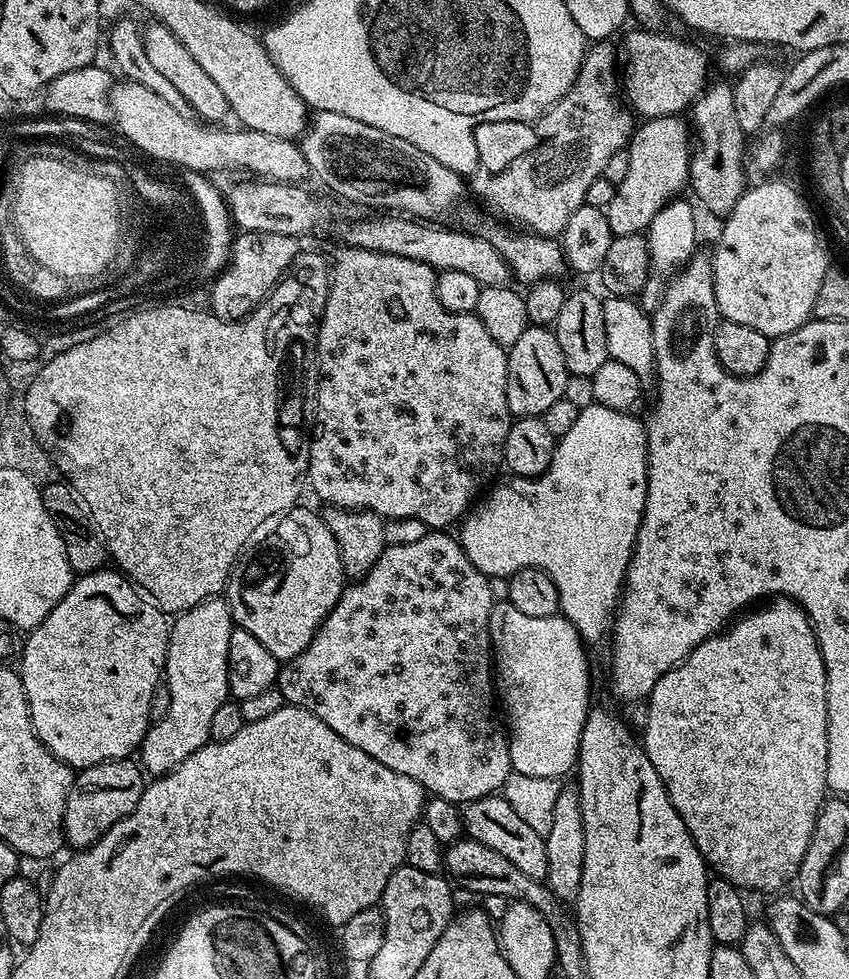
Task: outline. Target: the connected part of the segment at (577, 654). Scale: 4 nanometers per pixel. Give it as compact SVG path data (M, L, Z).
M496 600L493 603L488 629L494 661L494 687L498 693L499 707L506 717L512 770L530 778L559 781L560 776L577 767L580 735L590 711L588 695L592 692L592 680L588 677L588 656L584 653L586 645L578 630L564 615L522 614L522 610L518 610L511 600Z

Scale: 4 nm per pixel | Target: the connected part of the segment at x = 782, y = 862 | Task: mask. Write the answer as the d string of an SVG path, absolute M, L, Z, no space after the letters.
M776 600L776 608L770 609L772 612L764 606L758 612L749 611L744 614L749 616L741 615L727 630L703 640L678 667L671 668L656 683L652 695L646 701L648 717L646 726L642 730L642 743L644 753L648 755L654 770L658 770L658 778L662 778L666 786L666 794L674 810L678 810L682 822L686 822L686 830L694 834L708 832L708 841L700 844L700 853L704 856L705 865L719 879L728 880L741 890L749 888L752 892L777 891L776 893L779 893L784 890L779 888L786 887L791 880L793 883L799 877L802 858L806 858L810 838L816 829L816 819L828 792L826 782L828 703L826 702L826 666L822 662L820 647L804 607L797 600L782 604Z

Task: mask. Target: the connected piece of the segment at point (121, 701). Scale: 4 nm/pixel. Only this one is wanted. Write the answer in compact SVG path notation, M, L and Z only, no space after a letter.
M105 566L98 572L83 573L73 583L72 589L64 595L62 602L50 610L50 614L37 628L27 633L24 642L24 654L18 661L18 675L24 693L28 699L28 717L32 719L32 728L36 731L36 737L47 746L57 758L74 770L98 766L107 760L127 760L139 749L147 734L150 721L150 698L154 698L154 690L162 683L164 675L164 663L168 653L168 633L170 631L170 620L163 608L158 607L154 599L145 588L140 588L132 583L123 572L113 570Z

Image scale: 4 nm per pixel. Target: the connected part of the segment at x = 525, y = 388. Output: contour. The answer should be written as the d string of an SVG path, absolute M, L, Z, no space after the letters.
M530 326L508 349L508 385L506 386L506 402L510 406L513 417L543 417L549 406L564 399L566 382L569 378L566 358L562 354L562 346L558 346L555 331L548 326Z

